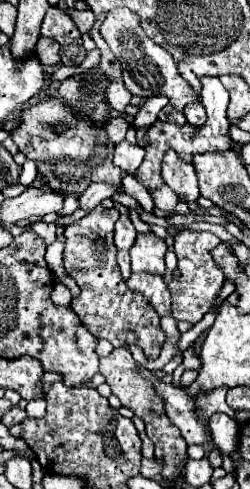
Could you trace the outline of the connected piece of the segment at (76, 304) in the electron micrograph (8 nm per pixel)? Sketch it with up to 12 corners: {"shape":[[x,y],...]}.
{"shape":[[116,207],[64,227],[70,309],[96,339],[156,359],[160,317],[120,277]]}

